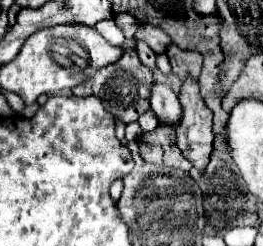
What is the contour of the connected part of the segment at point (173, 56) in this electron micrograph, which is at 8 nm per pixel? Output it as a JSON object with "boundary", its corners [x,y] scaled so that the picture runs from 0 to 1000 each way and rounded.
{"boundary":[[[646,175],[646,191],[631,199],[631,224],[646,232],[646,264],[654,289],[700,321],[707,297],[722,297],[730,313],[760,305],[760,272],[768,272],[768,232],[738,207],[692,207],[684,191],[669,191],[662,175]]]}

